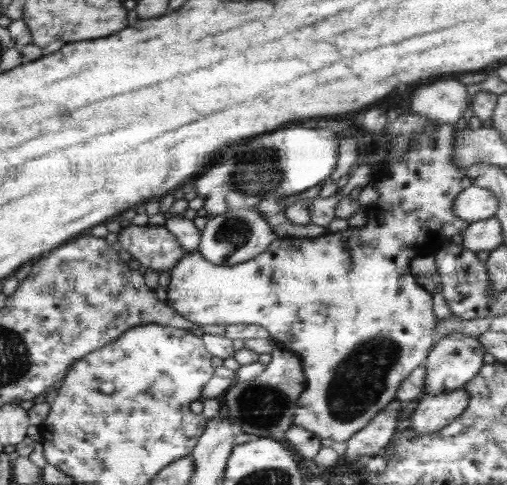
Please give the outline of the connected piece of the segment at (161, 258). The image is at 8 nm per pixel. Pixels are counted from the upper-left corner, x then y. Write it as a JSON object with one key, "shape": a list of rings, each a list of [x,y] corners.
{"shape":[[[130,225],[118,235],[119,248],[126,249],[132,259],[140,261],[143,269],[170,271],[185,256],[183,244],[164,226]]]}

